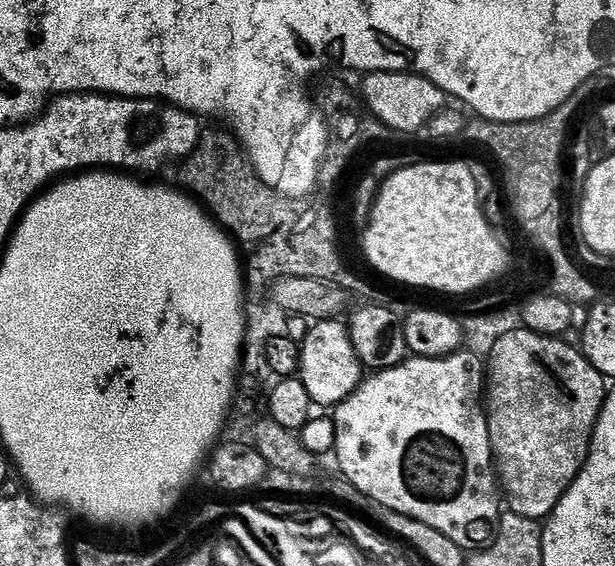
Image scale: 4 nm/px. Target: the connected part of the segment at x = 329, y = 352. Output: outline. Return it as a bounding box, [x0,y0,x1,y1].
[298,320,362,407]

